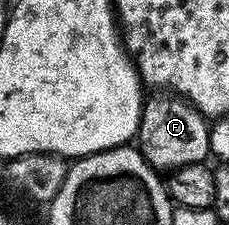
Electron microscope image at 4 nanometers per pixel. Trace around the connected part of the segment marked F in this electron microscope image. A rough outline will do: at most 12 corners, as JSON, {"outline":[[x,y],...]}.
{"outline":[[172,92],[144,99],[136,149],[158,172],[210,157],[210,123]]}

